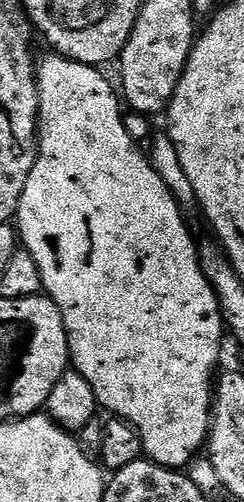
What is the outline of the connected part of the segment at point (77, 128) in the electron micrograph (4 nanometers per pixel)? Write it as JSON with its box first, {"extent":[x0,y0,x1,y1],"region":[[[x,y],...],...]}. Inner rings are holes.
{"extent":[17,52,225,468],"region":[[[54,52],[48,53],[48,58],[43,63],[38,63],[37,66],[37,85],[39,87],[39,128],[37,131],[37,153],[35,155],[35,163],[29,172],[29,180],[25,184],[25,192],[19,201],[19,212],[17,215],[17,234],[21,239],[22,249],[28,250],[33,256],[33,260],[37,260],[37,268],[41,268],[41,280],[43,281],[43,288],[46,297],[53,300],[53,304],[57,304],[57,308],[61,312],[61,320],[65,324],[65,332],[67,333],[67,348],[69,351],[69,362],[74,371],[79,373],[89,382],[90,388],[93,390],[93,396],[96,397],[98,405],[103,406],[108,411],[108,415],[116,418],[122,418],[123,421],[129,423],[132,428],[139,433],[139,440],[143,445],[143,454],[146,455],[150,461],[155,462],[158,466],[169,466],[172,468],[183,468],[183,465],[194,456],[195,453],[204,449],[207,441],[207,431],[211,425],[211,400],[213,397],[213,375],[216,373],[215,365],[219,362],[219,353],[223,350],[223,338],[225,339],[225,327],[223,325],[223,313],[219,310],[219,301],[213,292],[213,288],[209,284],[209,280],[203,274],[203,267],[199,265],[199,251],[197,249],[197,242],[191,239],[191,234],[187,231],[187,222],[183,219],[183,214],[179,211],[179,206],[175,203],[175,198],[171,195],[169,187],[163,183],[163,178],[157,171],[151,167],[151,162],[142,154],[140,147],[136,142],[131,139],[129,132],[125,132],[125,124],[123,123],[124,111],[119,110],[121,107],[121,98],[115,90],[111,87],[109,79],[103,75],[102,69],[86,66],[80,62],[75,62],[71,58],[62,57]]]}

